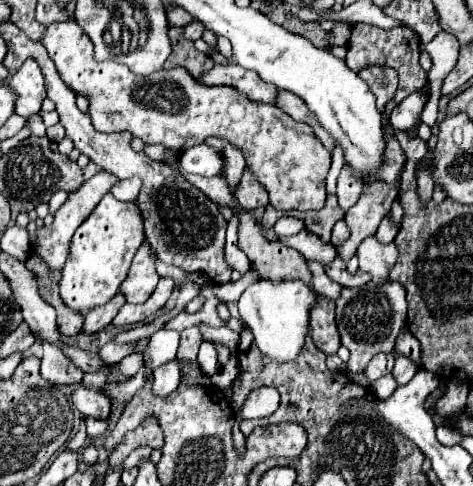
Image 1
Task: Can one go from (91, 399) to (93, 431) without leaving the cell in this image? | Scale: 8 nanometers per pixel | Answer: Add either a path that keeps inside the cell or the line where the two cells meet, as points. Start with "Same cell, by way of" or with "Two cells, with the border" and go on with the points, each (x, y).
Two cells, with the border (83, 416), (103, 420), (110, 418)

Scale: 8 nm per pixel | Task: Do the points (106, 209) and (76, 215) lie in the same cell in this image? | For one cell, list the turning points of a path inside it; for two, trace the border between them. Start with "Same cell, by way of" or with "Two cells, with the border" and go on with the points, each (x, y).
Two cells, with the border (61, 270), (68, 258), (69, 246), (76, 229), (88, 219), (90, 213), (94, 211), (96, 205), (102, 200), (102, 197), (110, 192)

